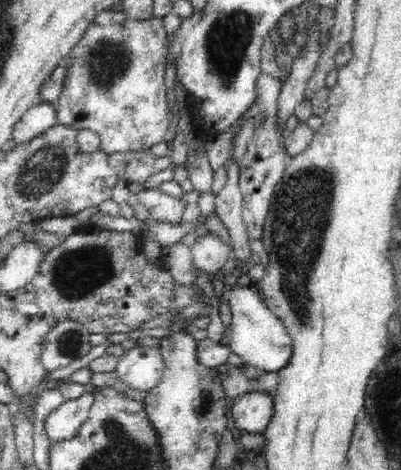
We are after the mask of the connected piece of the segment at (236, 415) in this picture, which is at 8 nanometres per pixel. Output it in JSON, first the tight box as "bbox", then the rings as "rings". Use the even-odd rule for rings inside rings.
{"bbox":[228,390,273,433],"rings":[[[252,390],[234,399],[228,408],[231,426],[236,433],[260,433],[268,427],[273,414],[273,396]]]}

